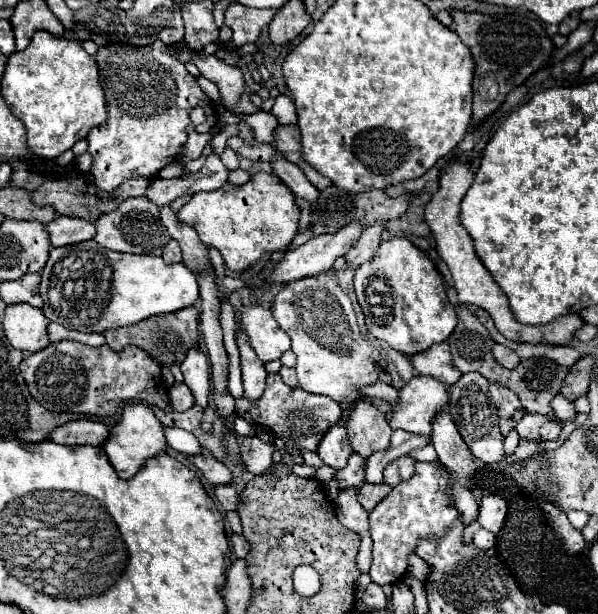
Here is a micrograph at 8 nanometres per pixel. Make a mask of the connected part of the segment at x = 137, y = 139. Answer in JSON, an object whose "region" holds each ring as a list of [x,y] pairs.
{"region":[[[155,40],[149,46],[129,46],[129,44],[107,44],[97,50],[95,62],[99,66],[99,82],[105,92],[107,102],[107,120],[99,126],[95,126],[89,136],[89,154],[93,156],[91,174],[103,192],[115,190],[123,180],[131,176],[157,176],[157,172],[171,164],[177,158],[179,148],[187,142],[189,136],[189,116],[195,106],[201,106],[205,110],[207,120],[193,130],[203,134],[211,132],[211,128],[217,124],[217,116],[213,110],[211,100],[207,94],[199,88],[195,76],[187,72],[187,68],[173,56],[167,54],[167,46]]]}

